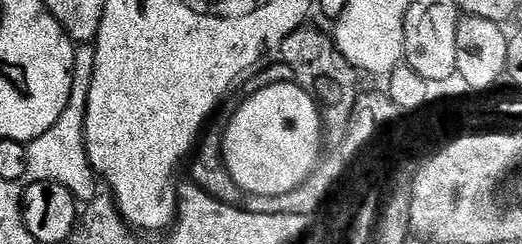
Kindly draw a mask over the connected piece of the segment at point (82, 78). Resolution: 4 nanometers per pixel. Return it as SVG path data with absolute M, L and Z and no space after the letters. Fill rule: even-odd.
M82 44L75 54L75 70L73 71L73 85L71 86L71 98L67 102L67 110L59 114L59 122L47 130L39 138L29 141L29 161L27 162L27 177L30 181L50 180L60 184L72 185L73 171L81 168L81 180L89 184L95 180L95 173L89 165L87 150L85 149L85 107L87 106L87 94L91 90L91 78L95 66L94 45Z

